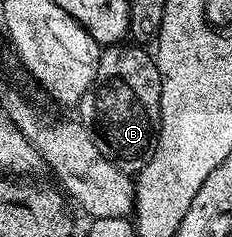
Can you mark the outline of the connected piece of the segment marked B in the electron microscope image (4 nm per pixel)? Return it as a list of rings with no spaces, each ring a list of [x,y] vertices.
[[[106,46],[102,48],[102,57],[96,70],[96,78],[92,86],[82,96],[82,103],[77,105],[77,119],[92,134],[92,142],[96,142],[96,150],[108,158],[120,170],[131,174],[142,171],[142,167],[152,158],[158,141],[158,128],[162,124],[160,118],[160,90],[162,76],[158,73],[158,62],[153,55],[145,52],[145,47],[126,48],[127,46]]]

